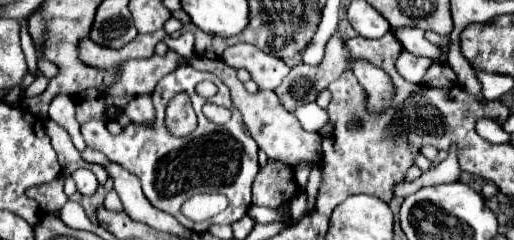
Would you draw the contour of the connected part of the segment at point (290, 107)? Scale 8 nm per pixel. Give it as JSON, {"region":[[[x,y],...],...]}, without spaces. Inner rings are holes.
{"region":[[[332,36],[326,44],[326,56],[320,66],[298,64],[290,70],[290,74],[276,88],[278,98],[284,108],[294,114],[298,106],[310,104],[318,98],[318,94],[328,88],[332,80],[336,80],[346,68],[346,50],[344,40],[340,36]]]}

